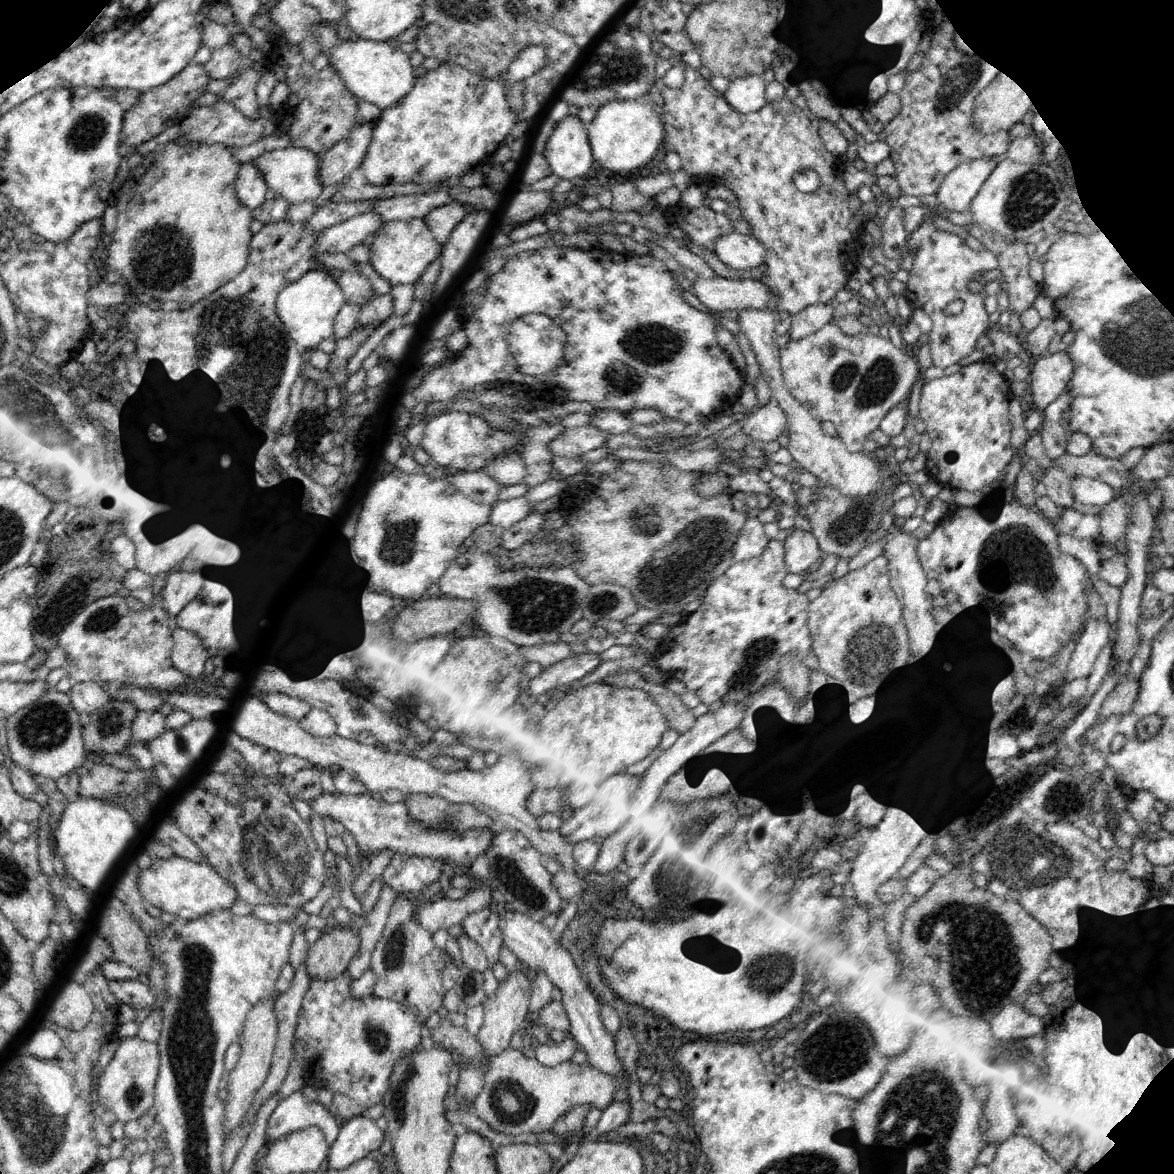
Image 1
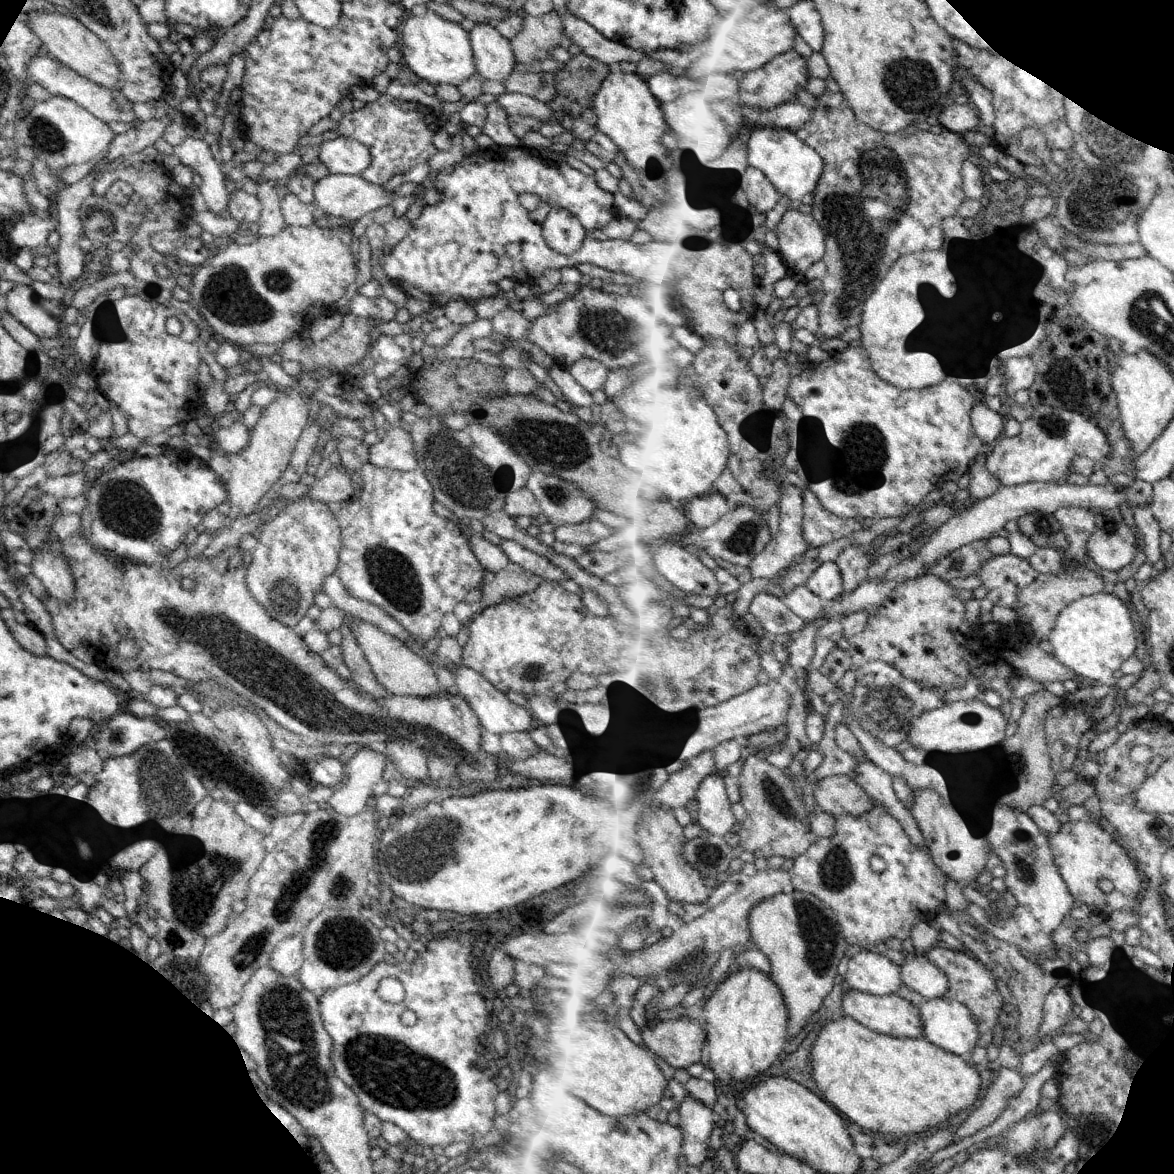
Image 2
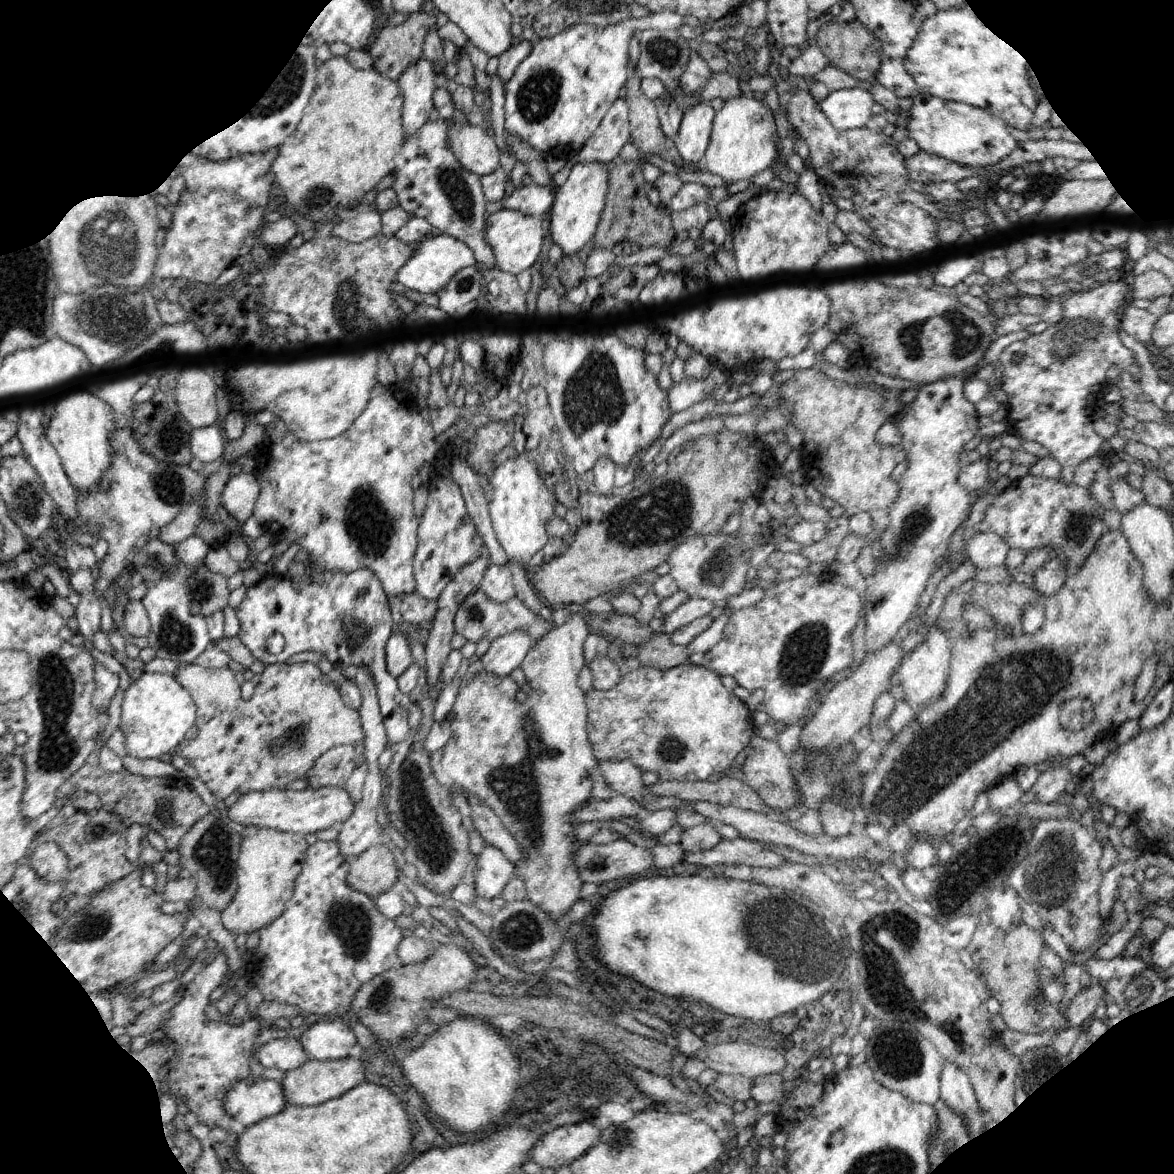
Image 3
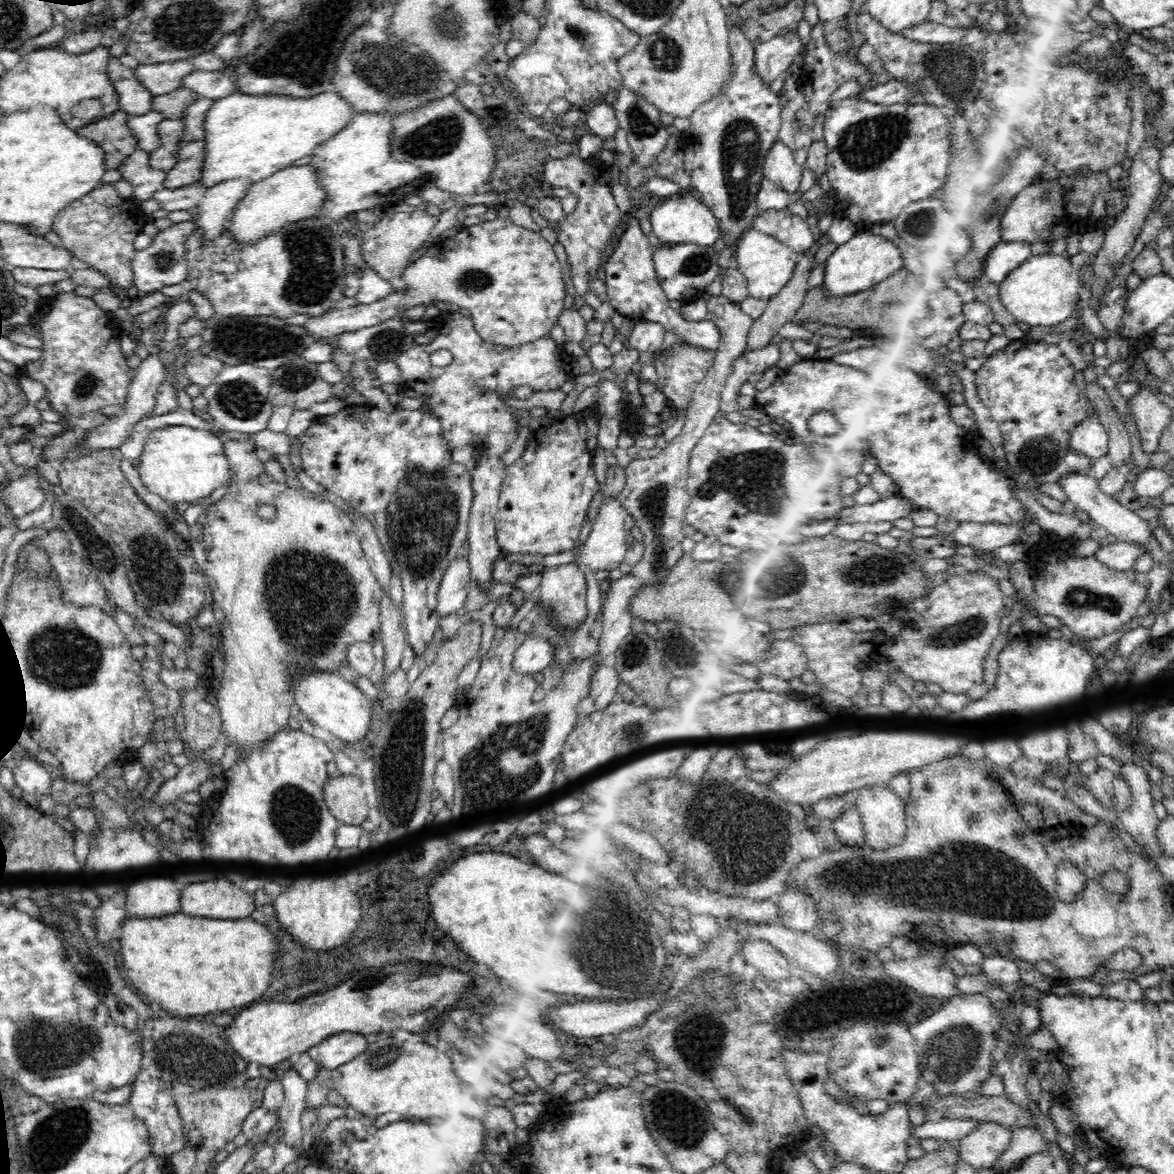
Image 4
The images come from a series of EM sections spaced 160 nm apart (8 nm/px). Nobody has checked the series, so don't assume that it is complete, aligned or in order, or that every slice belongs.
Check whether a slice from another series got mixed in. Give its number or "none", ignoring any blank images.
none

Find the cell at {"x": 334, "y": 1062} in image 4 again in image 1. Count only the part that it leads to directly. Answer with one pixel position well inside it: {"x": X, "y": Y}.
{"x": 520, "y": 1165}

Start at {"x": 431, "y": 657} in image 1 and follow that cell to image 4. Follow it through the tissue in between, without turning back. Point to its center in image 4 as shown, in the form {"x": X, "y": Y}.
{"x": 531, "y": 655}

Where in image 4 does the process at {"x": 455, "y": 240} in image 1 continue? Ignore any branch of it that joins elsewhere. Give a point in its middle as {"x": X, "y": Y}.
{"x": 860, "y": 264}

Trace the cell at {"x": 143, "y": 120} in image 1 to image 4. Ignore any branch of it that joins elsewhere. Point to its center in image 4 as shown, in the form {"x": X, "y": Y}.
{"x": 760, "y": 30}

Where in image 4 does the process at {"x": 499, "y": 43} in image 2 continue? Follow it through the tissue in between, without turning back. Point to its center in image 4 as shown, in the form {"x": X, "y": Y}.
{"x": 1005, "y": 258}

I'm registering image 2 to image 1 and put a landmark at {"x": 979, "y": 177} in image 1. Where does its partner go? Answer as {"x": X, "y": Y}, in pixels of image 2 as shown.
{"x": 88, "y": 102}

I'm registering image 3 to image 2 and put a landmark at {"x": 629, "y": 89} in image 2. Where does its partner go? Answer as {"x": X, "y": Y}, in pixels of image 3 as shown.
{"x": 573, "y": 197}

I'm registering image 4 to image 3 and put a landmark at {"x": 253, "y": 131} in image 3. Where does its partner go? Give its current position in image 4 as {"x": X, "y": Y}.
{"x": 617, "y": 16}

